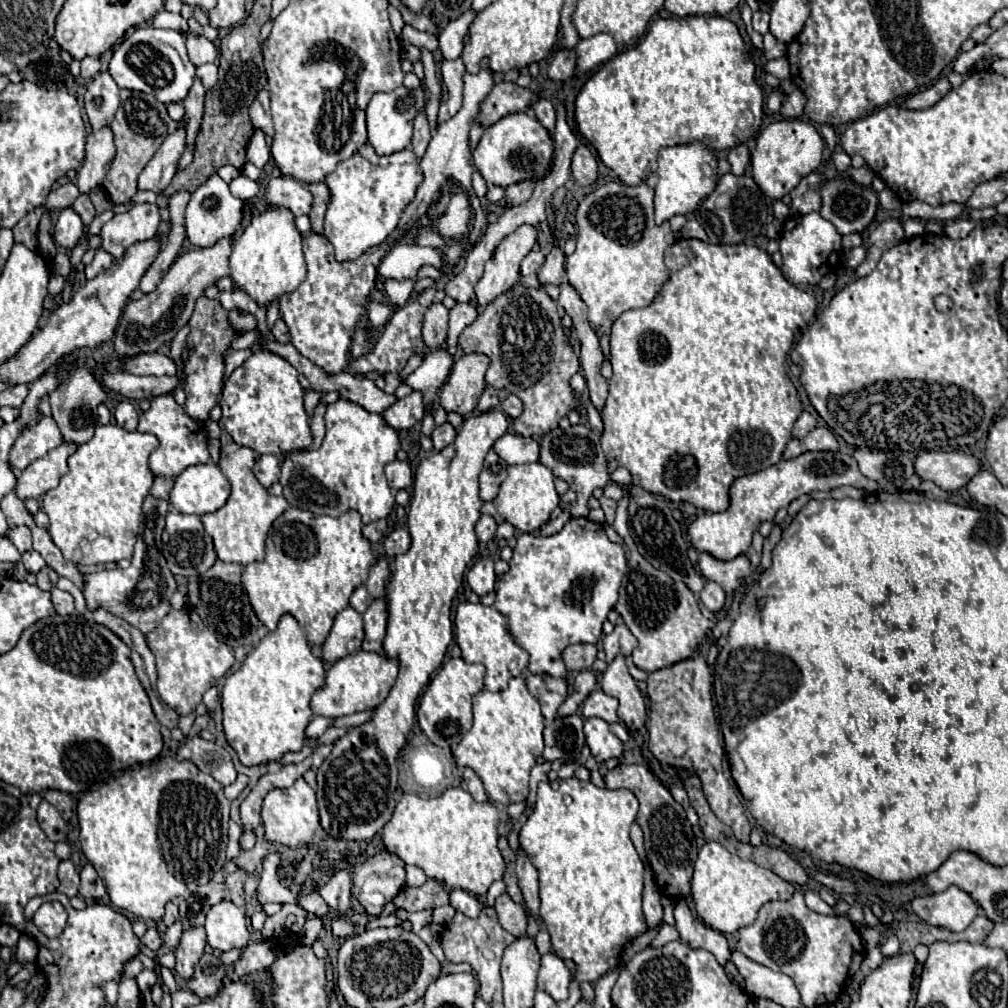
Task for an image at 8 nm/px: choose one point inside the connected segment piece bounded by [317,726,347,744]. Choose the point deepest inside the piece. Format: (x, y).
(333, 733)

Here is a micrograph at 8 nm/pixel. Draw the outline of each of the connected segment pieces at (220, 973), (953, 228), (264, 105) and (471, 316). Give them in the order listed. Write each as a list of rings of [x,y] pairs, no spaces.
[[[203,954],[195,966],[193,976],[187,980],[187,988],[201,998],[211,998],[219,992],[221,980],[225,976],[225,966],[213,954]]]
[[[958,218],[945,225],[944,233],[949,238],[961,239],[969,235],[975,228],[975,223],[968,218]]]
[[[259,90],[253,98],[253,104],[249,106],[249,118],[251,124],[259,130],[263,130],[267,136],[273,136],[273,122],[269,112],[269,94],[267,90]]]
[[[455,302],[455,306],[449,310],[449,336],[447,336],[447,350],[457,352],[457,340],[459,340],[459,332],[463,328],[467,328],[475,318],[477,318],[477,308],[469,302]]]

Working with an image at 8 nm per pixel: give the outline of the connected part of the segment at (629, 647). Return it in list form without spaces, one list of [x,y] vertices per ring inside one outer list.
[[[623,622],[615,624],[615,630],[603,638],[603,648],[605,648],[605,654],[607,654],[607,662],[611,662],[619,652],[629,656],[635,646],[637,646],[637,638],[629,632],[629,628]]]

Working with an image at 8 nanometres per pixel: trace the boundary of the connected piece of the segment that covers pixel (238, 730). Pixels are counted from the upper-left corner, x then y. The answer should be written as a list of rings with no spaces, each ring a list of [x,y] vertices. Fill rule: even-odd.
[[[285,614],[275,632],[269,632],[245,658],[241,668],[227,676],[221,706],[223,732],[243,766],[259,766],[281,760],[287,752],[299,752],[305,744],[305,728],[313,718],[311,698],[325,686],[325,668],[311,654],[305,632],[297,620]]]

